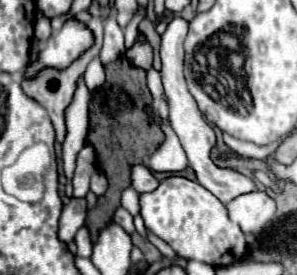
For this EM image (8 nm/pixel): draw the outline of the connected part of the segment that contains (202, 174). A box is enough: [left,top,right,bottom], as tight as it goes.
[161,16,259,204]

